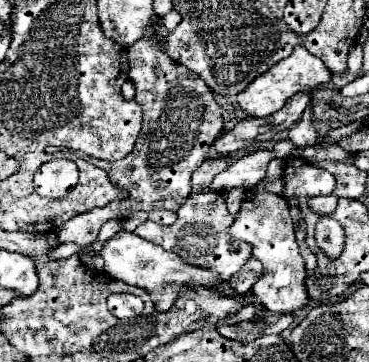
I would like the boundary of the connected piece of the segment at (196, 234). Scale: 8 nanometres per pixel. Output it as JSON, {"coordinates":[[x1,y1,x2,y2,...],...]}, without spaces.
{"coordinates":[[205,160,193,174,193,190,187,202,179,208,177,222,171,226,163,226,157,222,145,222,137,226,135,234,143,236,145,240,151,240,153,244,159,244,165,250,173,250,183,260,189,260,189,264,197,264,201,268,209,268,217,272,221,280,229,280,251,258,251,246,241,240,233,240,227,234,227,228,231,226,233,216,227,210,227,204,221,200,221,194,213,190,201,192,201,186,207,186,213,180,213,176,225,170,227,166,229,162,223,162,223,160]]}

